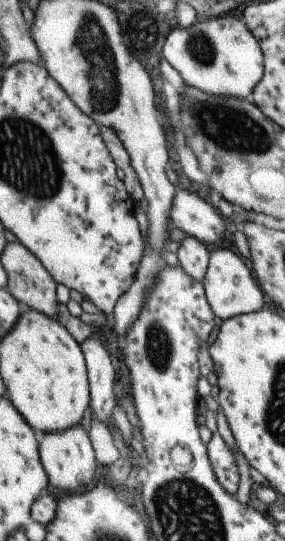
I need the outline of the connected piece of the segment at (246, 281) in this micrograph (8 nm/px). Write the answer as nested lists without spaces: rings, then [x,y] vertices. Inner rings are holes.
[[[217,247],[216,250],[209,252],[207,268],[201,284],[206,302],[218,321],[255,312],[264,306],[264,296],[258,288],[257,282],[239,257],[228,248]]]

